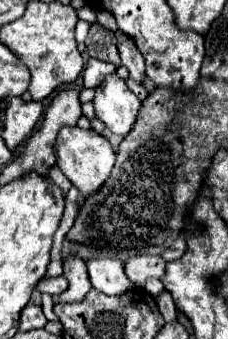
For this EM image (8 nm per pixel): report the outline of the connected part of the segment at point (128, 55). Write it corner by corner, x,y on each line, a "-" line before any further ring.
115,31
115,37
117,37
117,49
121,53
121,61
129,69
129,77
141,83
145,79
145,61
141,51
135,47
131,37
127,37
123,31

